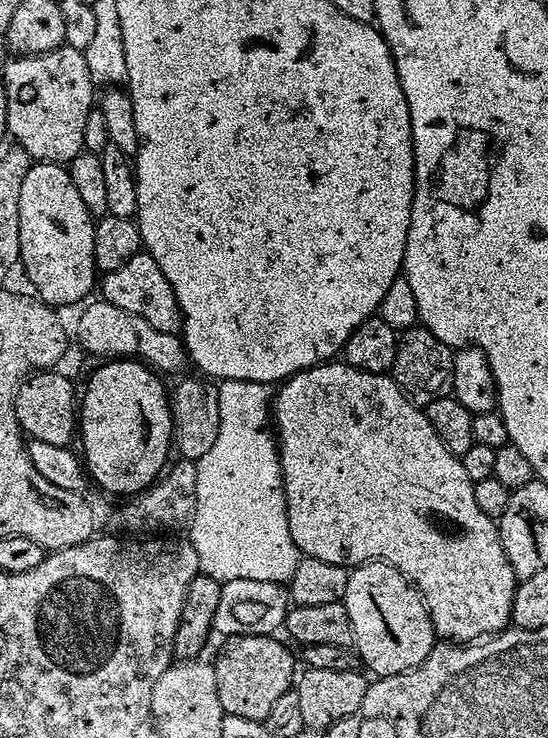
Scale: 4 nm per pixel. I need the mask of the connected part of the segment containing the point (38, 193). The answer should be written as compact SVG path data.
M33 163L22 181L22 194L18 194L19 263L33 284L35 295L49 306L76 304L87 301L98 284L98 269L94 262L94 217L74 188L67 167L62 164Z

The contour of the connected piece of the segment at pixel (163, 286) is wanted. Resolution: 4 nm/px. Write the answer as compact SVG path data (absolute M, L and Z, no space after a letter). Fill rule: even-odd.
M146 251L134 254L134 258L130 258L130 262L125 262L123 266L118 266L118 270L103 273L98 292L108 303L118 306L118 310L146 318L154 330L179 333L183 329L184 315L180 313L174 286L166 282L166 274L162 274L158 262L154 262L154 258Z

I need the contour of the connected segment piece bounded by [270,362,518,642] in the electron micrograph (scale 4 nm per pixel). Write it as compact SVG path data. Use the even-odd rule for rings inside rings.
M325 362L323 364L316 364L313 368L308 368L305 372L296 372L287 380L279 385L280 393L275 393L274 403L271 405L270 412L274 417L274 432L278 437L278 451L280 453L280 472L284 475L284 501L288 503L288 525L290 526L290 534L294 538L294 542L300 547L301 553L306 556L313 556L314 558L322 558L322 562L334 562L335 564L343 564L345 566L355 566L358 564L366 564L374 560L382 560L391 568L397 568L404 576L407 576L409 581L414 585L417 592L424 598L424 604L428 607L428 617L432 619L433 633L441 641L444 642L476 642L479 636L488 636L491 632L500 632L504 627L509 627L512 619L512 603L514 602L514 594L516 593L516 586L518 577L516 571L510 566L510 562L506 558L506 550L500 541L500 529L497 521L492 520L486 513L480 509L480 500L476 497L477 485L470 479L466 478L466 470L464 469L464 461L461 457L451 453L450 450L443 444L442 438L439 436L437 430L428 421L425 416L425 409L417 406L404 395L404 391L397 386L395 380L391 375L381 374L379 372L367 372L366 370L358 370L353 364L347 362Z

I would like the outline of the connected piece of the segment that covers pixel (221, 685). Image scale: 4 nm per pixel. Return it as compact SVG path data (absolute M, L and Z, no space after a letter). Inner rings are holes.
M275 635L270 636L234 636L223 641L224 649L214 657L214 663L216 665L216 677L218 678L218 702L222 702L222 710L229 717L237 716L240 720L264 720L272 711L276 708L276 703L283 698L284 695L289 695L290 689L294 684L294 675L292 676L292 671L295 670L296 664L292 661L292 652L283 644L282 641L276 640Z

